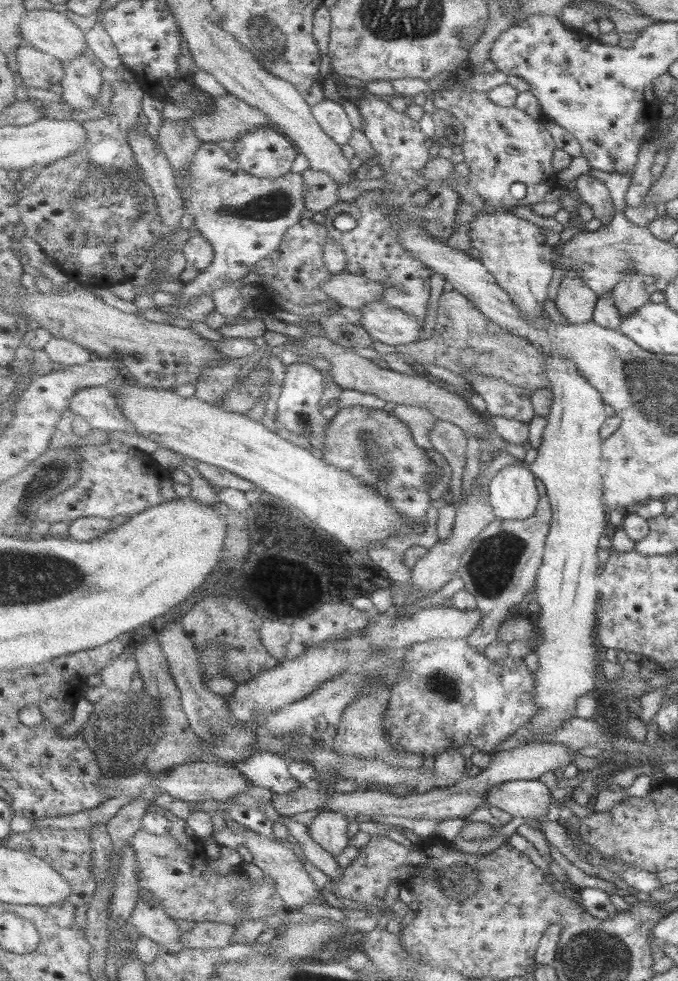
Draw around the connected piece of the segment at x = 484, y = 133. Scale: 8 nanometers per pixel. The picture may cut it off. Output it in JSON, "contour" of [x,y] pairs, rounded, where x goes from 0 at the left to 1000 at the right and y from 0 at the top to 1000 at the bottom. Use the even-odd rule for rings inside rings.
{"contour":[[[677,84],[639,95],[640,110],[665,114],[674,122],[680,122],[687,131],[687,140],[681,147],[681,156],[687,167],[693,171],[692,189],[709,200],[718,209],[735,211],[783,210],[795,208],[807,198],[824,191],[823,176],[817,170],[819,143],[813,135],[804,130],[802,122],[785,120],[776,113],[758,109],[742,109],[733,107],[720,94],[696,95],[683,89]],[[770,186],[777,190],[774,203],[760,203],[754,200],[754,188]]]}

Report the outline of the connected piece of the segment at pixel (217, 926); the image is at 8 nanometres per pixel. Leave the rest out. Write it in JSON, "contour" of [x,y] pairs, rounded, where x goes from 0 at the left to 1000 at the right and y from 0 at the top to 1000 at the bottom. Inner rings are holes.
{"contour":[[[294,939],[286,941],[285,946],[268,948],[268,950],[267,959],[277,967],[329,967],[332,964],[342,962],[344,952],[350,952],[350,960],[354,959],[353,949],[344,946],[344,943],[335,943],[327,940]]]}

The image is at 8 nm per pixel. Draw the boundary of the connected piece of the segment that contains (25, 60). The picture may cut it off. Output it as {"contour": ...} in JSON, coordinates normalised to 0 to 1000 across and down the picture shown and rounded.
{"contour":[[[43,46],[25,50],[24,62],[31,82],[40,89],[71,92],[77,86],[90,86],[97,70],[83,58]]]}

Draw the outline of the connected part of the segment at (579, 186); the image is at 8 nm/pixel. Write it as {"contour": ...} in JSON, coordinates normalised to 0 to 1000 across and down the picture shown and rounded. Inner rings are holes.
{"contour":[[[858,177],[845,186],[847,192],[858,204],[872,210],[876,221],[885,223],[886,231],[894,231],[904,226],[907,210],[901,204],[898,192],[869,177]]]}

